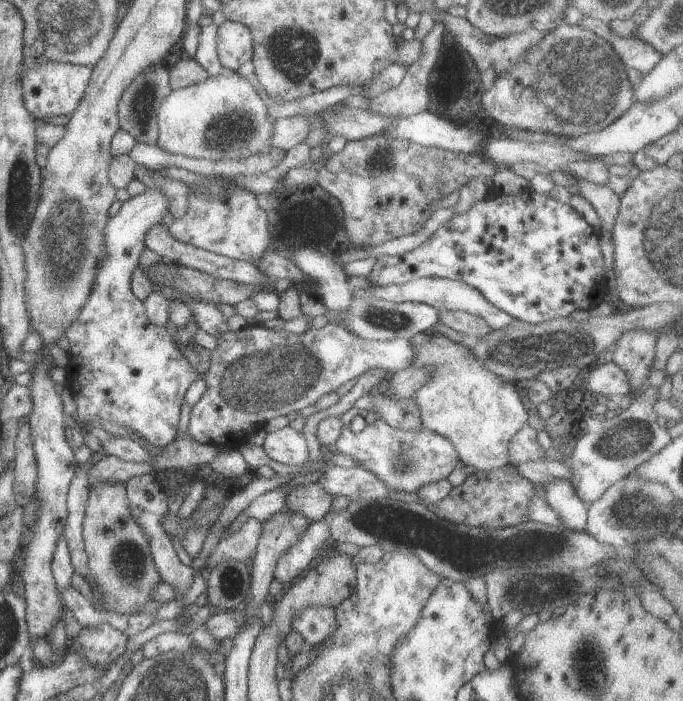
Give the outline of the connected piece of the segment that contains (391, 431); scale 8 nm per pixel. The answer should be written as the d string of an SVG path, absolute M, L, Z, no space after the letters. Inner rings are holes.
M350 407L338 418L342 422L342 430L331 446L330 451L345 456L351 456L355 464L363 470L369 470L382 480L385 480L389 492L411 492L415 494L417 488L447 478L458 467L458 454L449 440L429 432L425 427L417 430L402 431L387 426L377 414L365 409ZM355 416L361 416L365 425L360 432L352 432L349 422Z

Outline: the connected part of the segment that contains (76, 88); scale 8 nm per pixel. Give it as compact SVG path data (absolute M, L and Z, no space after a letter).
M46 62L35 68L25 68L22 66L21 86L27 88L21 92L23 108L27 110L29 116L33 118L51 118L51 116L70 116L75 110L81 96L85 94L85 86L91 76L91 67L83 65L65 64L63 62Z

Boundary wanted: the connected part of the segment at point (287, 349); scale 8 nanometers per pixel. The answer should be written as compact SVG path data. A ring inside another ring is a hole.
M249 324L216 337L217 346L208 358L209 366L201 375L205 385L201 398L190 407L187 435L199 444L221 449L243 447L249 435L281 422L290 412L311 405L323 394L338 392L347 380L357 379L365 370L381 368L388 375L405 370L415 358L409 339L390 341L363 340L333 324L306 330L301 334L275 331L261 324Z

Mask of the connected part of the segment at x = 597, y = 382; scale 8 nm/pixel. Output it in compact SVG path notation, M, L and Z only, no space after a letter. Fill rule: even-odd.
M609 355L601 357L596 364L590 366L588 374L585 388L593 394L609 397L619 394L626 398L631 390L627 374L612 362Z

